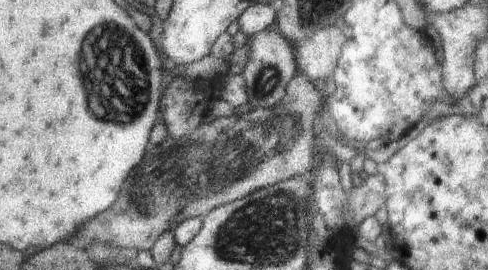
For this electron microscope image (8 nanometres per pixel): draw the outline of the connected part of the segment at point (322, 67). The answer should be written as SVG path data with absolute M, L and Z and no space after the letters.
M334 24L293 43L297 69L311 81L333 77L345 38Z

